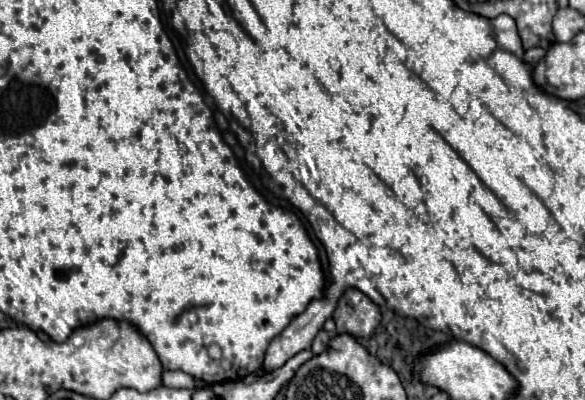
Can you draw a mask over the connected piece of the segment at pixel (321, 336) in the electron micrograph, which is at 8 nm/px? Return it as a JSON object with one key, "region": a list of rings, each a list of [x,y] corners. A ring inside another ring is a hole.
{"region":[[[320,330],[320,332],[318,332],[318,336],[316,336],[316,338],[314,338],[314,342],[312,342],[312,352],[314,352],[314,354],[324,352],[324,350],[328,348],[328,340],[330,340],[328,332],[326,332],[326,330]]]}

